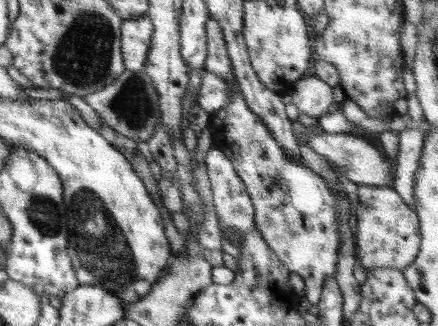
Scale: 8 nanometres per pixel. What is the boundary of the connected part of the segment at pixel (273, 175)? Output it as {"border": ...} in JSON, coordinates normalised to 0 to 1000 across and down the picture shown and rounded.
{"border":[[[477,58],[468,71],[468,95],[473,169],[466,218],[500,230],[505,248],[523,261],[527,291],[527,313],[482,353],[477,393],[486,408],[484,445],[523,482],[541,537],[555,552],[578,620],[582,693],[596,712],[598,733],[660,834],[687,847],[696,865],[696,911],[721,936],[742,868],[753,853],[767,862],[779,758],[769,635],[774,595],[765,601],[747,558],[692,488],[655,479],[605,374],[568,334],[532,227],[500,67]]]}

